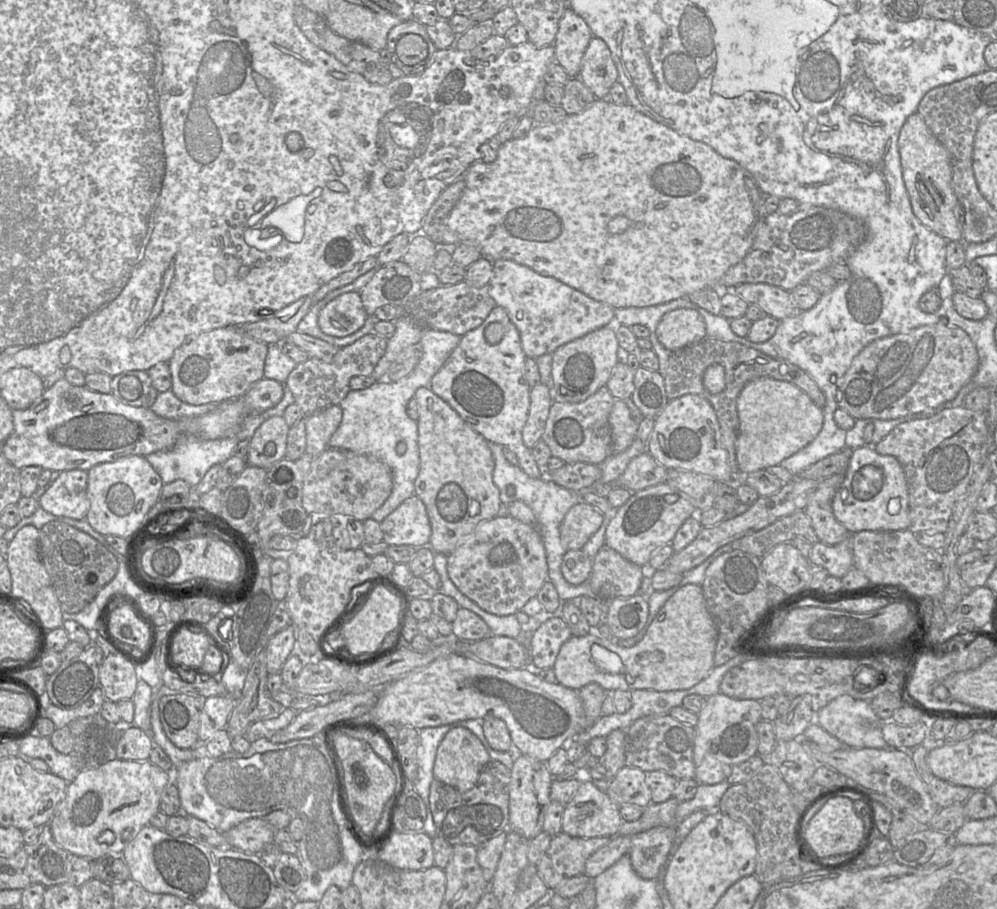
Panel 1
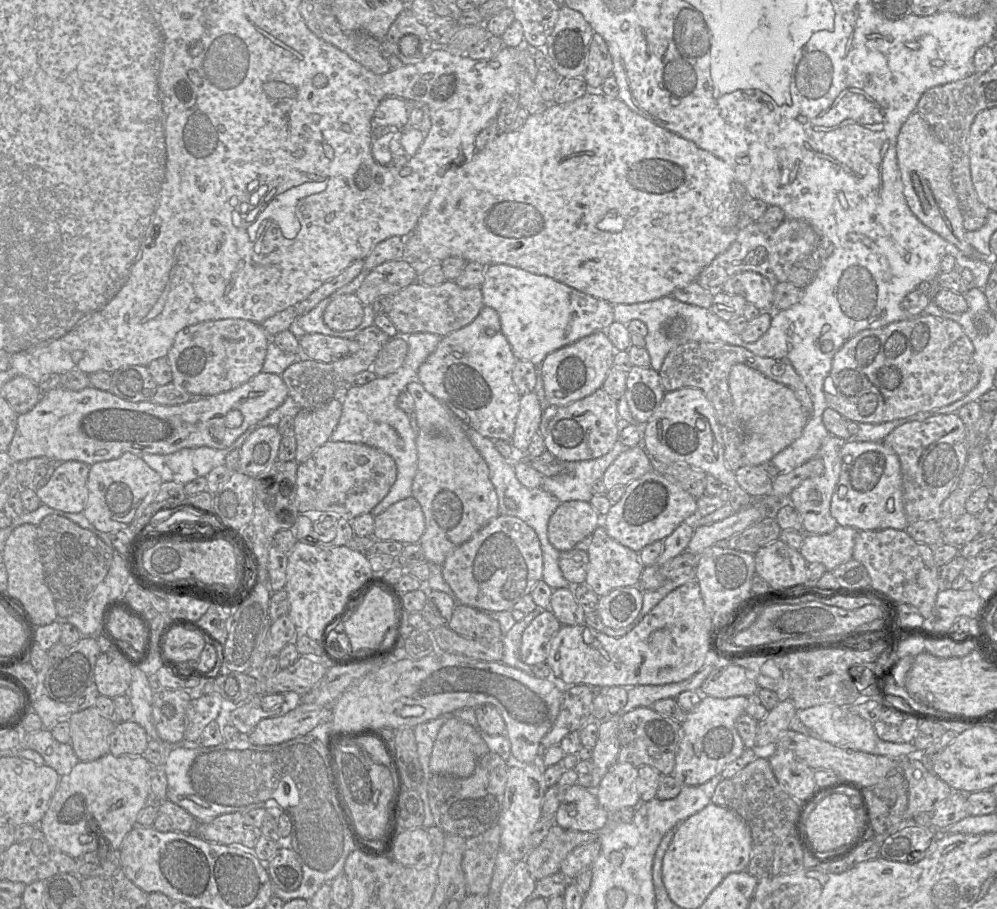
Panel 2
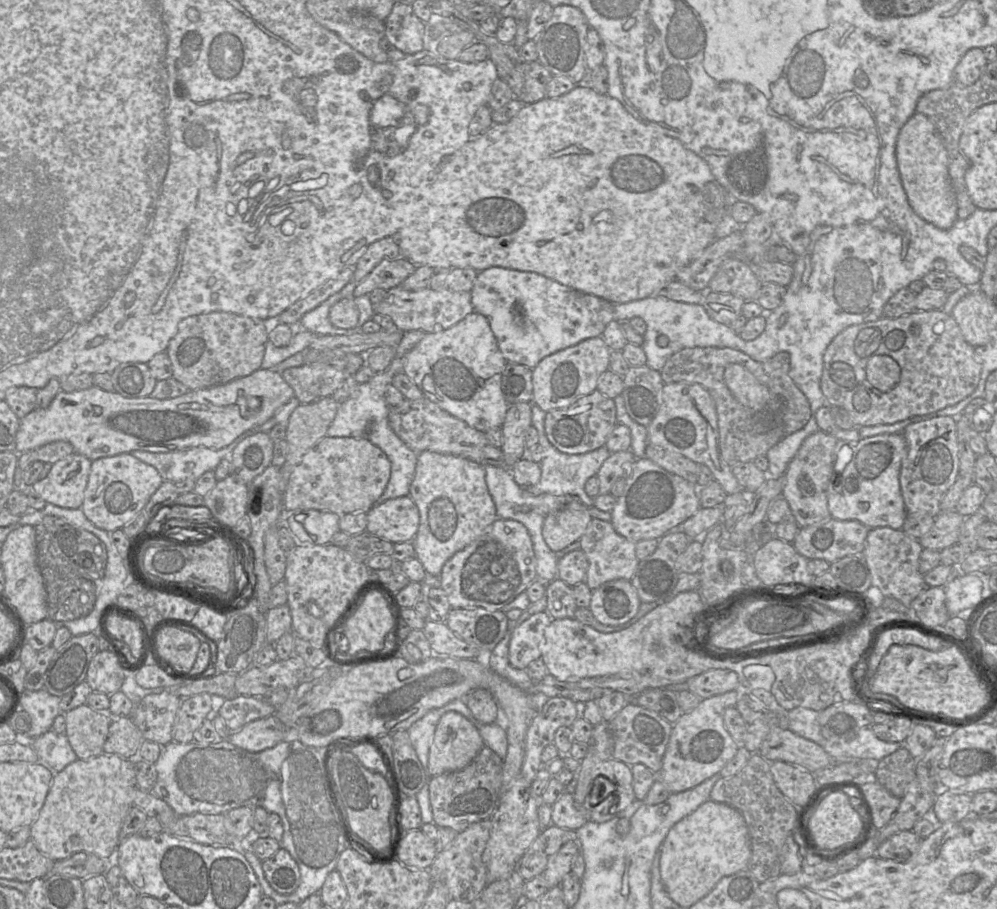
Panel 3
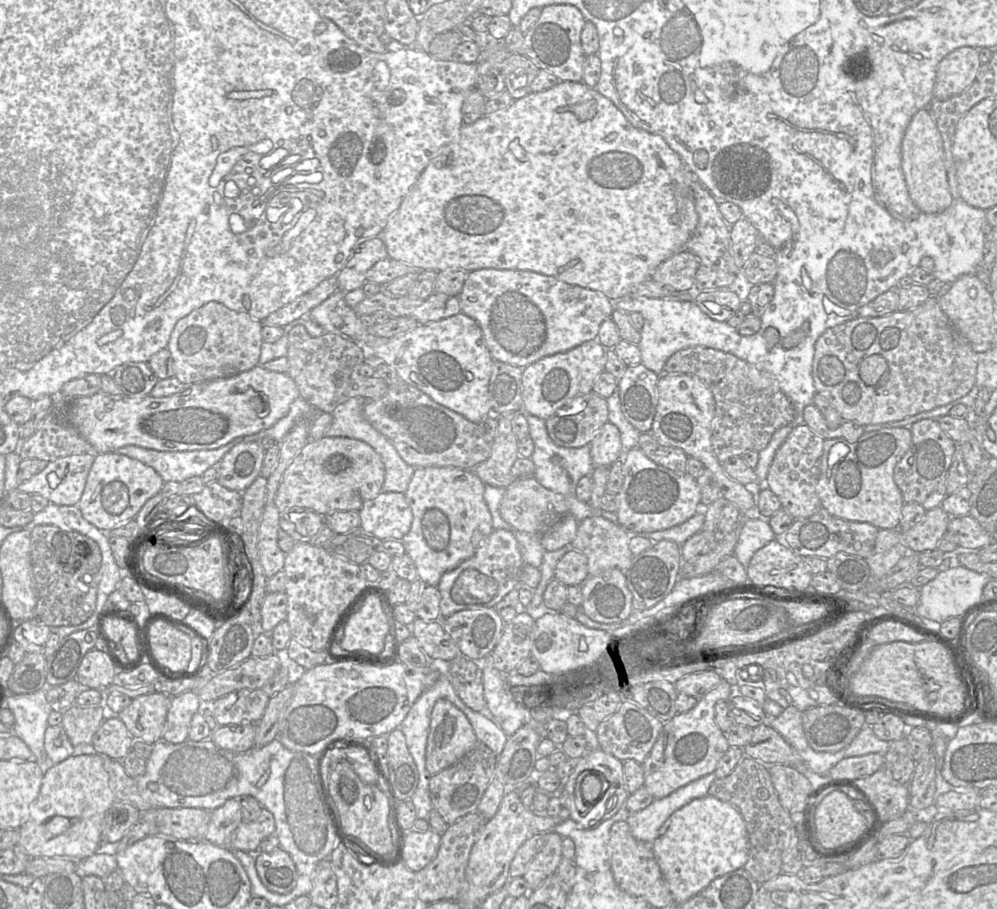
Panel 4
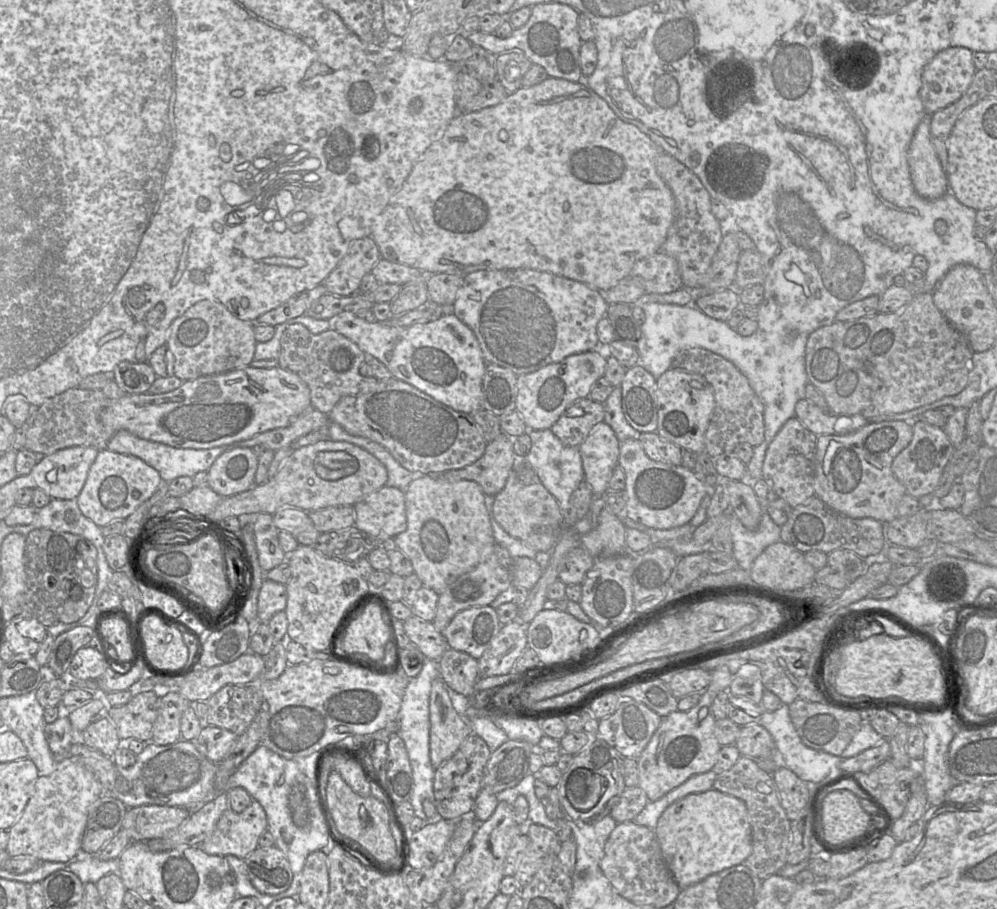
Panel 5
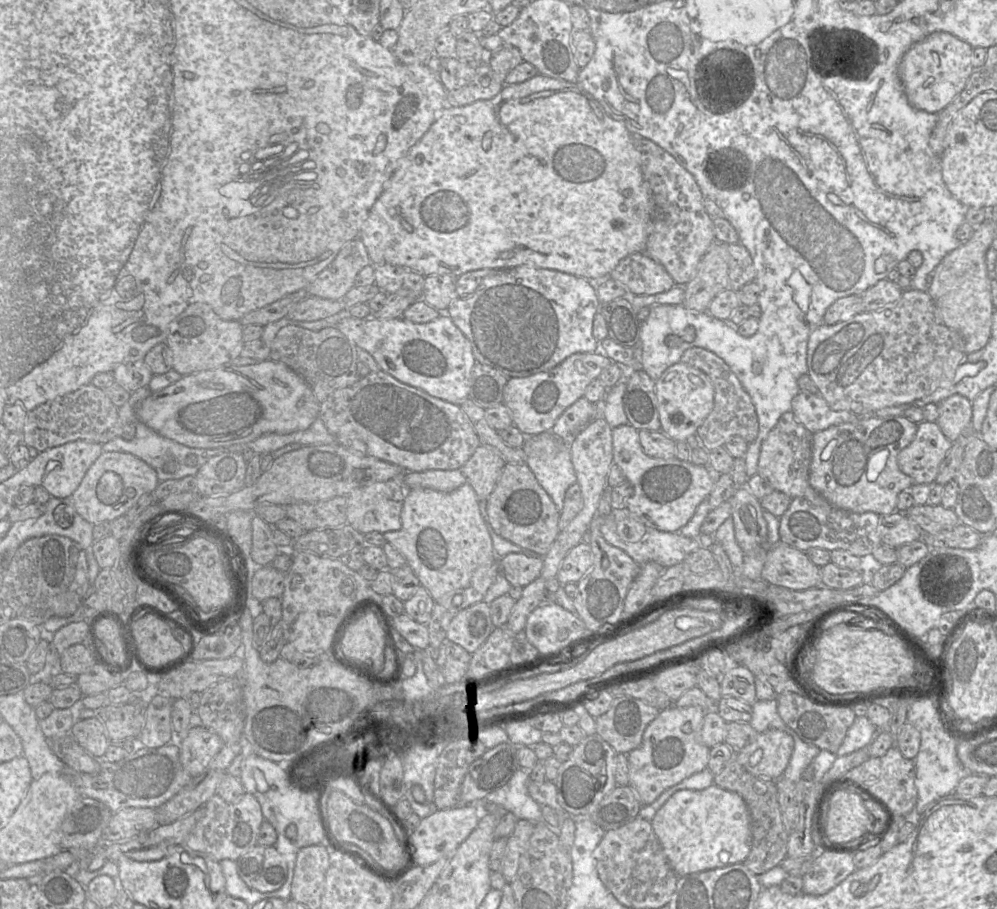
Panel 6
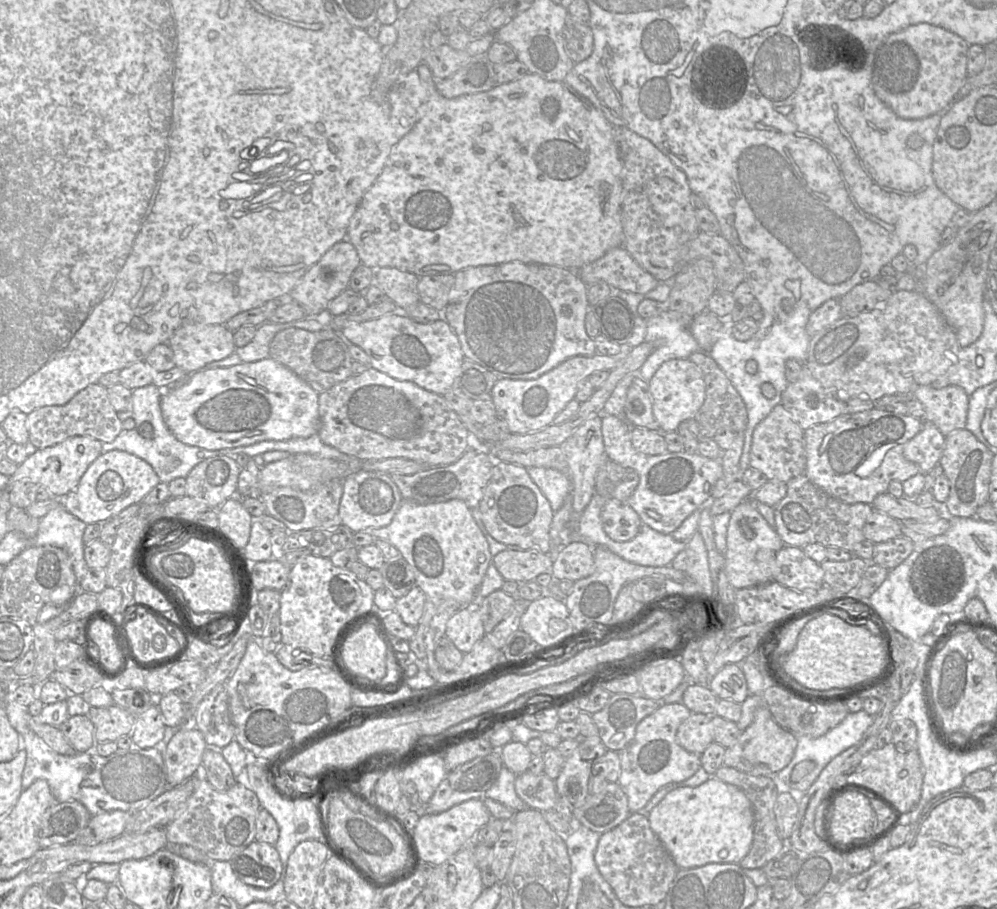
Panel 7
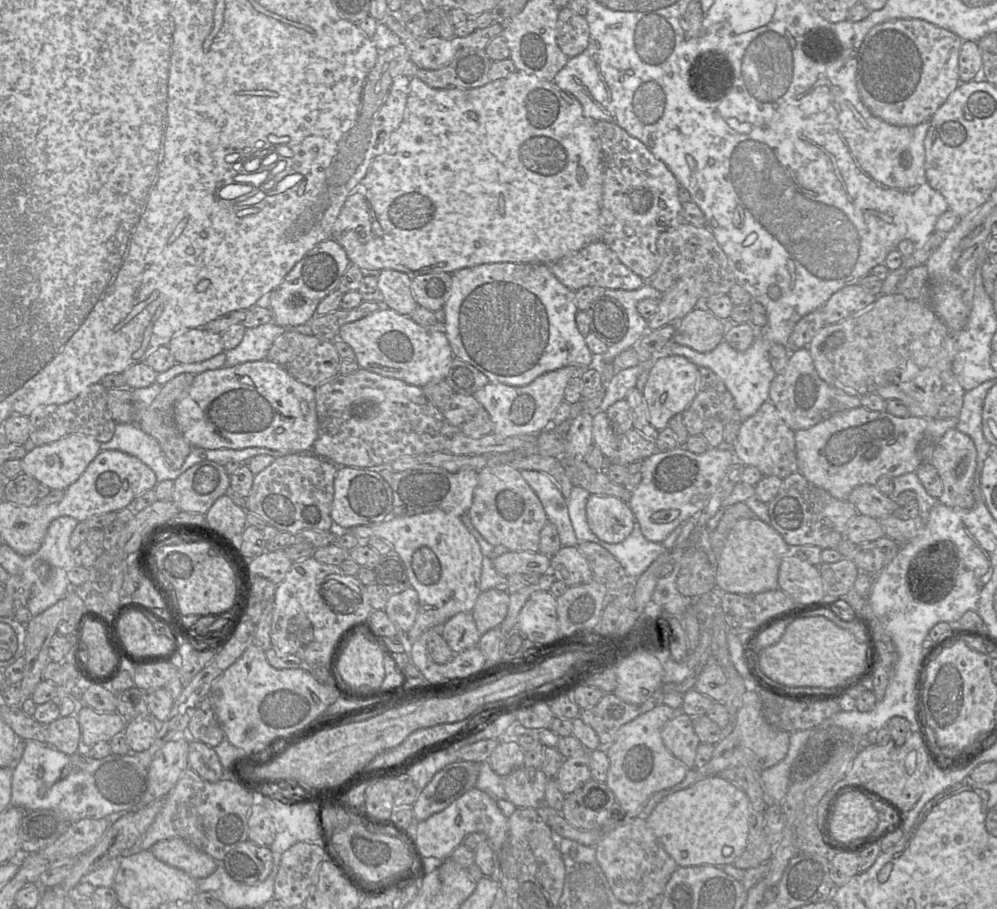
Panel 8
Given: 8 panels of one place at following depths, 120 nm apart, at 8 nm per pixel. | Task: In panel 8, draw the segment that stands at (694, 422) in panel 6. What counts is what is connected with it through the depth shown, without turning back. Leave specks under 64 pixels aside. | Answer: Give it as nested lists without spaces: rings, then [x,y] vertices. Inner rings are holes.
[[[671,355],[658,359],[649,372],[643,388],[643,396],[649,409],[649,419],[658,430],[669,426],[669,420],[691,404],[698,393],[700,385],[699,367],[685,356]]]

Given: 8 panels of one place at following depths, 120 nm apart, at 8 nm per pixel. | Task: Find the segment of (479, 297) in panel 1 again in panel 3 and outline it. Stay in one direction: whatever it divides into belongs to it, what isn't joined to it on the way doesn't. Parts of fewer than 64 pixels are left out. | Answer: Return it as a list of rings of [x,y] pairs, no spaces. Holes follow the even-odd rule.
[[[401,286],[387,290],[386,298],[373,308],[376,314],[389,316],[402,332],[417,330],[425,333],[446,330],[474,311],[469,291],[456,292],[448,288],[433,290],[429,287],[408,291]]]

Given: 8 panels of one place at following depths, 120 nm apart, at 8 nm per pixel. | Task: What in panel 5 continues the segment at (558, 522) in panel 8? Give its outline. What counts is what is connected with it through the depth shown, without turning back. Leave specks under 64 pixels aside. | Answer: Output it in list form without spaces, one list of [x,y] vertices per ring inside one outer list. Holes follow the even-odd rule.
[[[550,428],[528,430],[528,434],[532,445],[525,460],[537,473],[543,486],[557,500],[563,517],[567,518],[571,494],[585,478],[579,446],[563,444]]]

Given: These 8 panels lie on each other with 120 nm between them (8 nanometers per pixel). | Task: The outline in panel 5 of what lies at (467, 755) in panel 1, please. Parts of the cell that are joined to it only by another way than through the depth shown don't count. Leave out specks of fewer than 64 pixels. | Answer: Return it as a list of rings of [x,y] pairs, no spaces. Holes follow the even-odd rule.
[[[442,678],[432,682],[429,715],[430,760],[437,769],[455,754],[472,731],[468,721],[454,709]]]

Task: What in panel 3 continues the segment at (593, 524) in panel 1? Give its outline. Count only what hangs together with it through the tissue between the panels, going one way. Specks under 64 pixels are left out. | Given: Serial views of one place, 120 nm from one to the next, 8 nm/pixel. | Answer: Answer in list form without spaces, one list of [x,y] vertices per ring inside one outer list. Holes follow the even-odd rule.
[[[581,501],[552,512],[545,517],[542,536],[553,552],[560,552],[580,540],[592,517]]]

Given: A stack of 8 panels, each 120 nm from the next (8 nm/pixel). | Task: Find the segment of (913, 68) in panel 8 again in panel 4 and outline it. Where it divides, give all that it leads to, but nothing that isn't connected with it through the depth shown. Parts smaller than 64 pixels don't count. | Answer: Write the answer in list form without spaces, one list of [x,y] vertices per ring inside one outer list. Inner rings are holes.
[[[959,47],[939,62],[933,90],[934,99],[946,100],[959,95],[973,83],[981,66],[978,49]]]

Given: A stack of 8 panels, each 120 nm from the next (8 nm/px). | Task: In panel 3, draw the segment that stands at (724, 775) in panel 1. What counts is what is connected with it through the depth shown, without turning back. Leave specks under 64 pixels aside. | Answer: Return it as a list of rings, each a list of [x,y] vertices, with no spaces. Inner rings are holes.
[[[736,689],[721,695],[703,699],[688,713],[683,713],[673,724],[672,733],[663,757],[662,769],[656,773],[671,794],[694,788],[713,775],[736,755],[739,746],[724,726],[723,715],[727,708],[735,707],[744,694],[751,690]]]

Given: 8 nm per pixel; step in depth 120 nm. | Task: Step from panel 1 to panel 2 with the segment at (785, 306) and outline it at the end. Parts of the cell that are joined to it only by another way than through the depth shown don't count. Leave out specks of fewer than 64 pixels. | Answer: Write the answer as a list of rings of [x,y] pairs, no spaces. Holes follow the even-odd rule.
[[[746,271],[730,277],[721,285],[721,291],[741,295],[761,311],[774,311],[774,284],[759,273]]]

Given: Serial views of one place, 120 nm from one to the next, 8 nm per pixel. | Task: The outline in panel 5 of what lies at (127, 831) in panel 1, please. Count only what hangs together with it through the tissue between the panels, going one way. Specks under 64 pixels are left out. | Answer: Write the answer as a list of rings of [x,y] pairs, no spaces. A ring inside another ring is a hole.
[[[59,757],[53,773],[39,776],[22,815],[8,830],[6,852],[11,858],[31,856],[40,861],[71,862],[81,849],[89,807],[101,795],[103,786],[90,768],[75,757]]]

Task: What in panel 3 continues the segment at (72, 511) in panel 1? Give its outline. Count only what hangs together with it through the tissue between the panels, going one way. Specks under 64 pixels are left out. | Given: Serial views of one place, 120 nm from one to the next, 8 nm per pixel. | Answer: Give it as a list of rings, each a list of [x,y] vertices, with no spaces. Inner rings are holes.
[[[73,453],[52,464],[44,479],[32,485],[46,503],[62,508],[81,508],[92,461]]]

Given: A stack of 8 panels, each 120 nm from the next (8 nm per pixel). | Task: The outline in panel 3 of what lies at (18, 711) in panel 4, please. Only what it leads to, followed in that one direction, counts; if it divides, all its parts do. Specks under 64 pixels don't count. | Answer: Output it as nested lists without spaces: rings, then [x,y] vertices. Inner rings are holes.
[[[46,689],[18,691],[15,709],[21,706],[31,717],[28,739],[33,740],[51,729],[54,719],[61,713],[60,698]]]

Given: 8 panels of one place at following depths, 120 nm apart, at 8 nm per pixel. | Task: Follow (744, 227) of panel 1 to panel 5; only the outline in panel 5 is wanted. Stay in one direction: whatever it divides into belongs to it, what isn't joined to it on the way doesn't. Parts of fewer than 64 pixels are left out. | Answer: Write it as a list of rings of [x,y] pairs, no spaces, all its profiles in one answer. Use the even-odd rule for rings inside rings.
[[[549,76],[547,79],[531,87],[520,87],[515,92],[508,94],[504,101],[495,106],[470,113],[457,112],[450,121],[444,135],[439,140],[431,144],[424,154],[418,159],[402,188],[393,196],[383,212],[375,218],[372,224],[370,237],[372,237],[378,246],[383,259],[417,268],[425,275],[432,275],[435,273],[453,273],[465,276],[470,272],[483,269],[534,269],[551,272],[556,275],[577,280],[593,289],[608,290],[616,285],[620,280],[630,276],[631,270],[638,260],[659,251],[673,221],[675,213],[673,196],[656,170],[656,160],[661,152],[663,151],[660,150],[658,146],[639,128],[621,120],[608,103],[585,83],[585,78],[583,78],[581,82],[572,82],[563,78]]]

